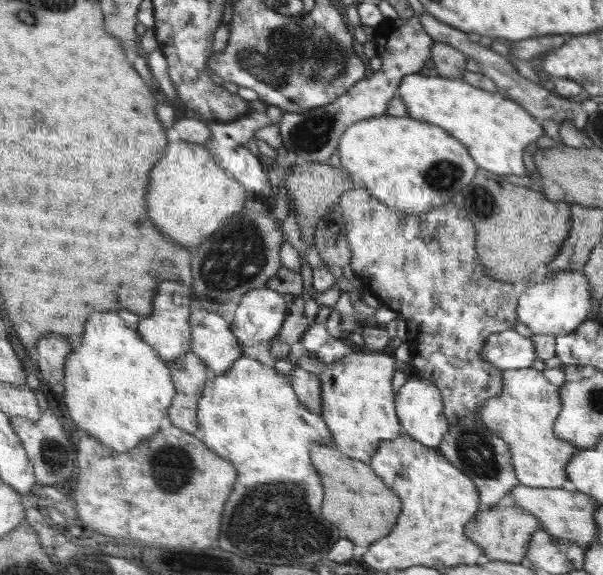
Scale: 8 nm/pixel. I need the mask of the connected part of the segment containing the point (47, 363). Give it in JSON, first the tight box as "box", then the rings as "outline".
{"box":[37,335,73,394],"outline":[[[46,335],[38,342],[37,366],[43,376],[43,389],[58,394],[65,391],[65,366],[67,358],[73,354],[67,336]]]}

